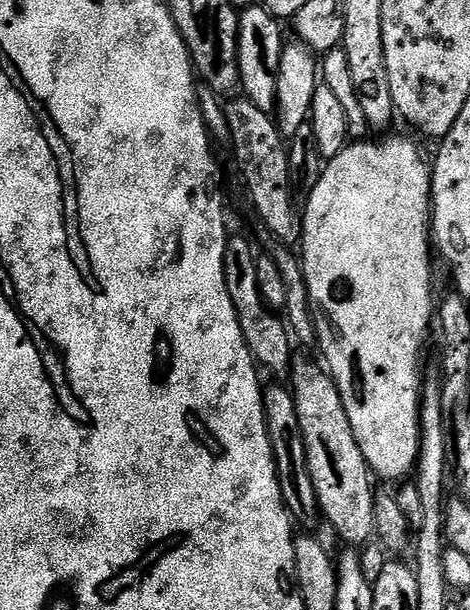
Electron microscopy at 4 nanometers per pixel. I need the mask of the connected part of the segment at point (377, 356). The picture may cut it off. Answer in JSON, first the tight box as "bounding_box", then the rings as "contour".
{"bounding_box":[301,139,433,481],"contour":[[[383,139],[380,143],[367,143],[368,141],[352,142],[341,153],[337,153],[337,157],[326,160],[321,177],[317,181],[317,189],[313,189],[313,193],[305,201],[305,210],[301,215],[303,225],[303,234],[301,236],[301,258],[303,261],[303,272],[305,273],[305,281],[309,289],[309,297],[311,298],[311,313],[315,317],[315,334],[317,336],[318,350],[323,350],[322,362],[325,364],[326,370],[332,379],[335,380],[337,389],[341,393],[341,401],[345,405],[345,413],[349,417],[349,425],[353,425],[353,437],[357,437],[357,445],[361,445],[361,453],[365,457],[367,466],[371,468],[376,476],[379,475],[383,479],[399,479],[403,481],[414,472],[419,462],[419,393],[423,389],[423,368],[425,360],[423,360],[423,346],[427,343],[427,330],[433,327],[433,303],[431,307],[431,251],[433,255],[433,247],[429,242],[429,232],[431,230],[431,167],[423,160],[423,155],[410,143],[407,139]]]}

